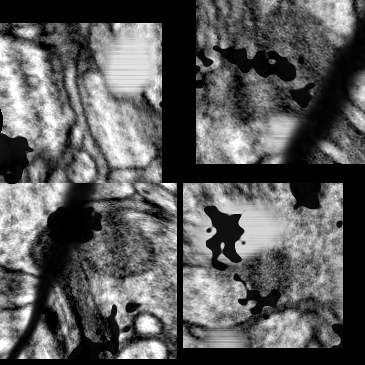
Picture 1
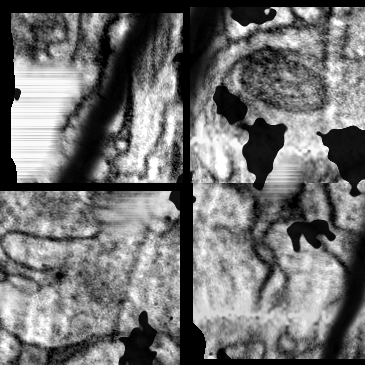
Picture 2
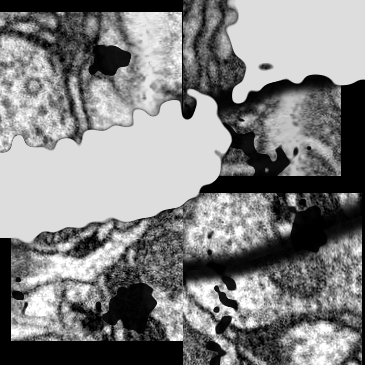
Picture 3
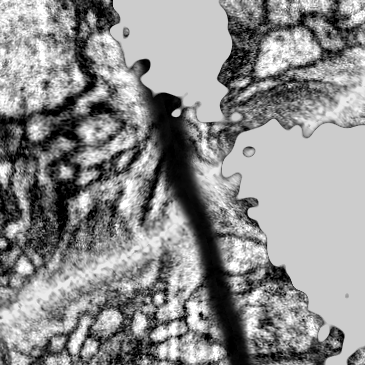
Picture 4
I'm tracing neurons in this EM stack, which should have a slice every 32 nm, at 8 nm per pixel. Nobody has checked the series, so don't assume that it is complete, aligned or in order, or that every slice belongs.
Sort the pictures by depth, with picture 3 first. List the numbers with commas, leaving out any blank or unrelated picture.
3, 1, 2, 4

